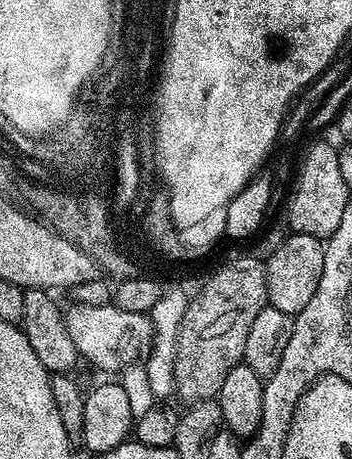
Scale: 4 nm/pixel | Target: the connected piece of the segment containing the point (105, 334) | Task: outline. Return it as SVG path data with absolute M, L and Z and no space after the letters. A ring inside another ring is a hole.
M72 303L69 309L63 310L66 331L70 331L70 339L74 339L74 347L81 358L90 361L104 375L116 375L121 372L116 365L116 353L124 359L145 356L145 347L151 346L153 339L152 318L146 313L135 313L119 309L114 303L90 307L79 303Z

